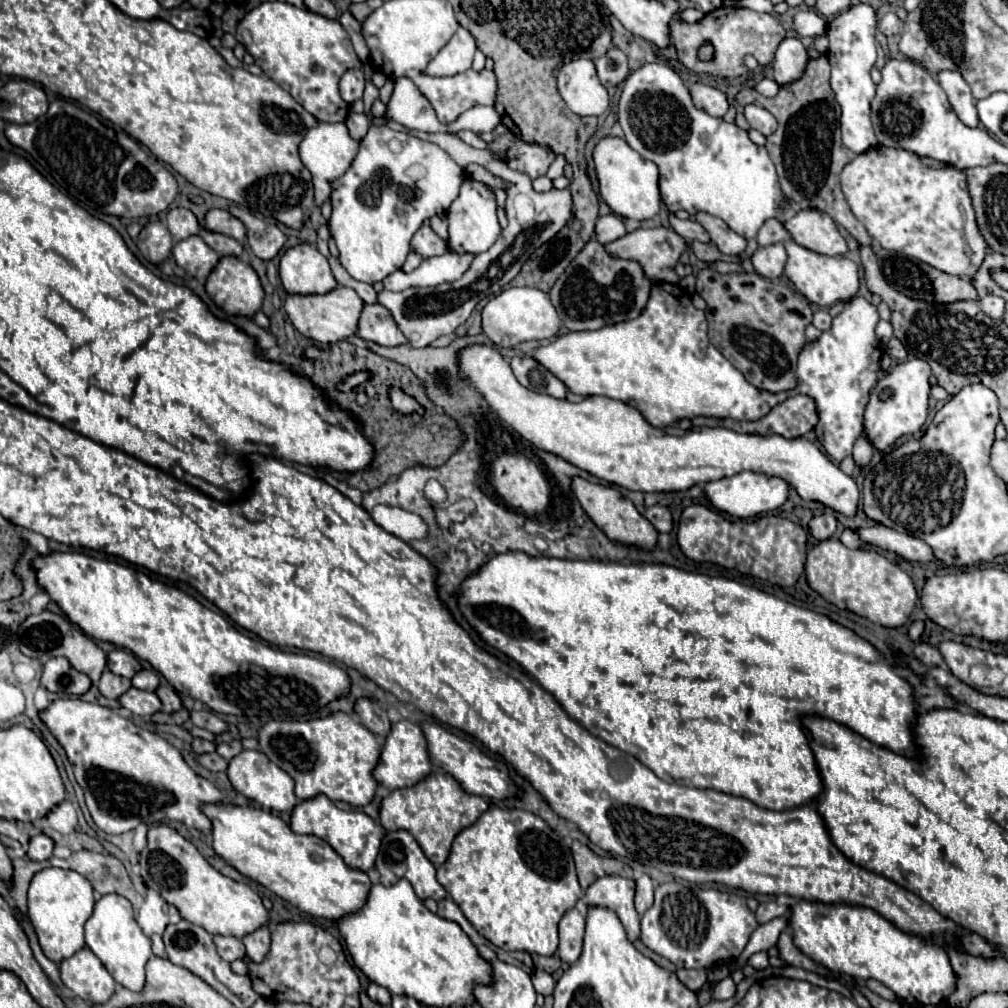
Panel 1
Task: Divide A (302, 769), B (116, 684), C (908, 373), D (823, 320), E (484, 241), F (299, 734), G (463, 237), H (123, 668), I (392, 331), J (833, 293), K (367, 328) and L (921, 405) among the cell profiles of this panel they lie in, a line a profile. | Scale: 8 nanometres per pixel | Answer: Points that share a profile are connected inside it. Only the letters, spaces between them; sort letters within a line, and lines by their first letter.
A F
B
C L
D
E G
H
I K
J

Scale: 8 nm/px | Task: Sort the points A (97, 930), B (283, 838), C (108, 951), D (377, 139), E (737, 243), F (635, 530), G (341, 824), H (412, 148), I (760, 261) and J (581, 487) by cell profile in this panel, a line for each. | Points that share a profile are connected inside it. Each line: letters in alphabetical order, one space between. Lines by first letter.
A C
B
D H
E
F J
G
I

